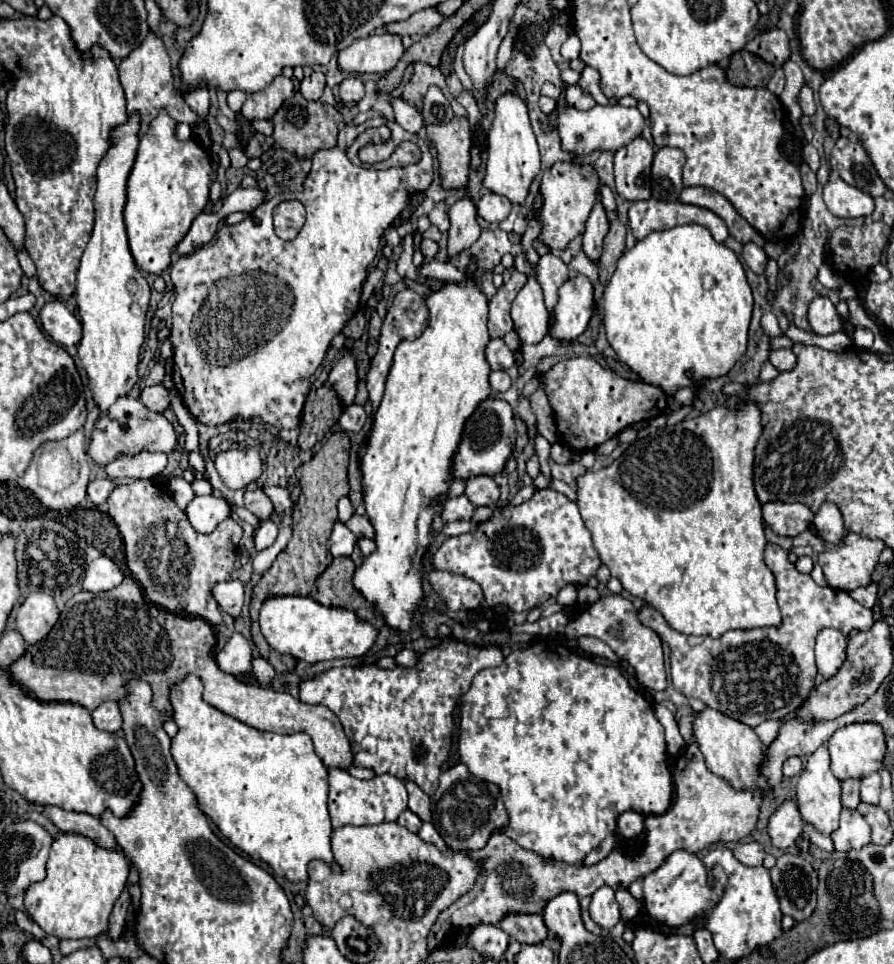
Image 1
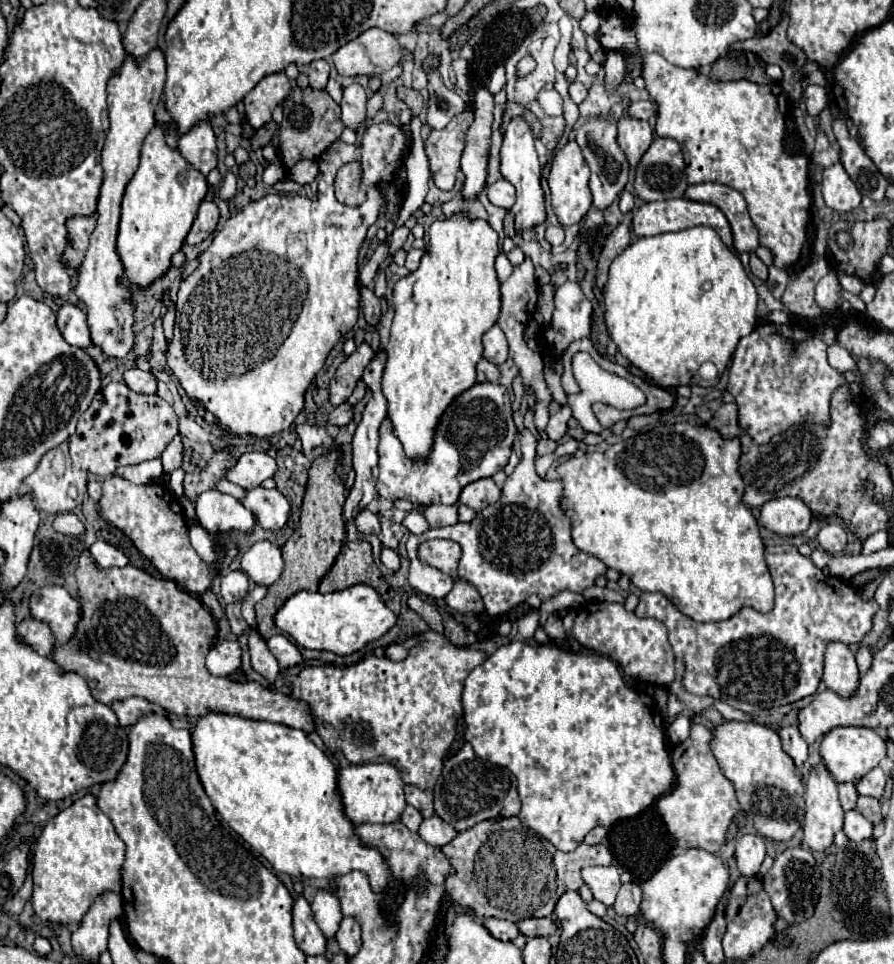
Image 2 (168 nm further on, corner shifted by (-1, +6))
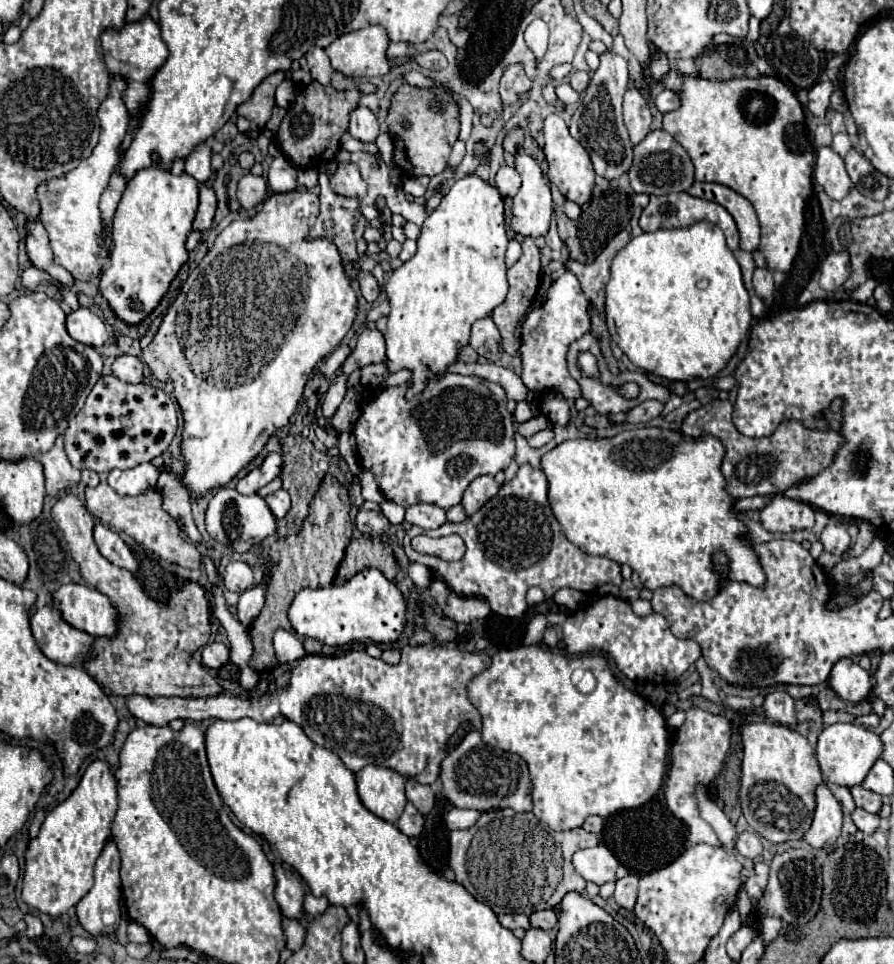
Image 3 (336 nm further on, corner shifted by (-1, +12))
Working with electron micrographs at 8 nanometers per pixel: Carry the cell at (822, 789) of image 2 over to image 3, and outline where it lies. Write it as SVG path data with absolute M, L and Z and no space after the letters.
M827 783L817 785L815 797L817 797L815 815L813 815L811 829L805 833L805 841L811 847L821 849L825 845L833 845L841 835L843 813L839 801L833 797L833 791L829 789Z

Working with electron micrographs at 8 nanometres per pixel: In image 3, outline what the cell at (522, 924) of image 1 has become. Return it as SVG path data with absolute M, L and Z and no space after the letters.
M547 909L547 911L535 911L531 915L531 927L543 929L543 931L551 931L555 925L557 925L557 915L551 909Z

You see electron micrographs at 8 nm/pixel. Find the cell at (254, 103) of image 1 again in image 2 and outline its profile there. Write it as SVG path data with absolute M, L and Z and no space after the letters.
M273 73L263 77L255 89L243 99L247 119L253 129L271 121L271 111L291 93L289 77L285 73Z

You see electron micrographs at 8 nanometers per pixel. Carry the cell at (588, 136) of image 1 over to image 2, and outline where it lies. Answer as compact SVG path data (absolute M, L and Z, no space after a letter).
M637 101L637 103L631 103L627 109L627 113L637 119L649 119L655 111L657 111L657 105L653 101Z

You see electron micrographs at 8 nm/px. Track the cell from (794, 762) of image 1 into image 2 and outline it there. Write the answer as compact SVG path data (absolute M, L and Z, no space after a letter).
M787 725L787 727L781 727L779 735L783 741L783 749L793 757L795 765L801 765L807 759L807 743L803 741L799 729L795 725Z

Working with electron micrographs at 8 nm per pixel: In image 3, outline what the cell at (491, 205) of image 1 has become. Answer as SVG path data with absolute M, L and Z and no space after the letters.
M501 167L495 175L495 187L503 197L513 197L521 187L521 177L513 167Z

